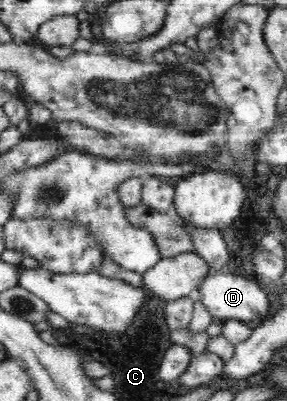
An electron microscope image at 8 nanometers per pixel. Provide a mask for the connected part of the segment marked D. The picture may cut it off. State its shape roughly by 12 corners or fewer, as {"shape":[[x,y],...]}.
{"shape":[[230,272],[208,274],[190,295],[215,321],[264,321],[266,288]]}

